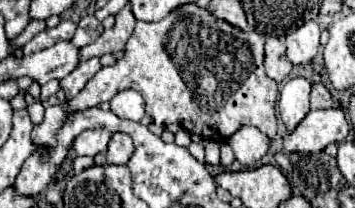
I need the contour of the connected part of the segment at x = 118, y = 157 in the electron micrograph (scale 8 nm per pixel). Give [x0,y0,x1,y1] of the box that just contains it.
[106,132,134,164]

